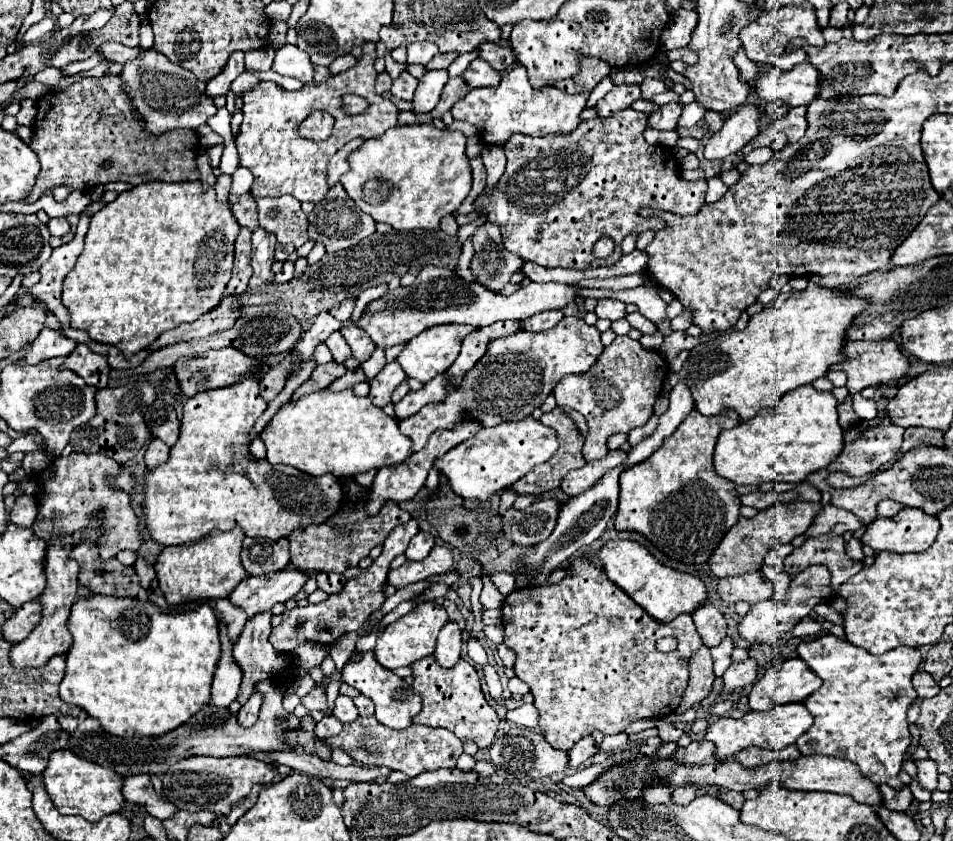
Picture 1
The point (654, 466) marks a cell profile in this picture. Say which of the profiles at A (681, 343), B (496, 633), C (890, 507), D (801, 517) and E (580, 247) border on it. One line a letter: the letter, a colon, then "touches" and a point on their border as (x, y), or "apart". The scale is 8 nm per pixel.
A: apart
B: apart
C: apart
D: touches (723, 537)
E: apart

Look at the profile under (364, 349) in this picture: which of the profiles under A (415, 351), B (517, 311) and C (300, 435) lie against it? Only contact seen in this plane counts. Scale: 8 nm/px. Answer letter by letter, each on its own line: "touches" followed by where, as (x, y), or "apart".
A: apart
B: touches (366, 333)
C: apart

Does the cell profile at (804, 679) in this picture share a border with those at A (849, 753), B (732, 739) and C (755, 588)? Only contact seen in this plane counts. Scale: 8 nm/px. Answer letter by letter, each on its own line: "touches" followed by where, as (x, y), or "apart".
A: touches (814, 673)
B: touches (776, 705)
C: apart

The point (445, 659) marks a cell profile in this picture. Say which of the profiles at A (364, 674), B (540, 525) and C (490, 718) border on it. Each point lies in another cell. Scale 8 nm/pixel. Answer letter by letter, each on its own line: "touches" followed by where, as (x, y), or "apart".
A: apart
B: apart
C: touches (442, 666)

